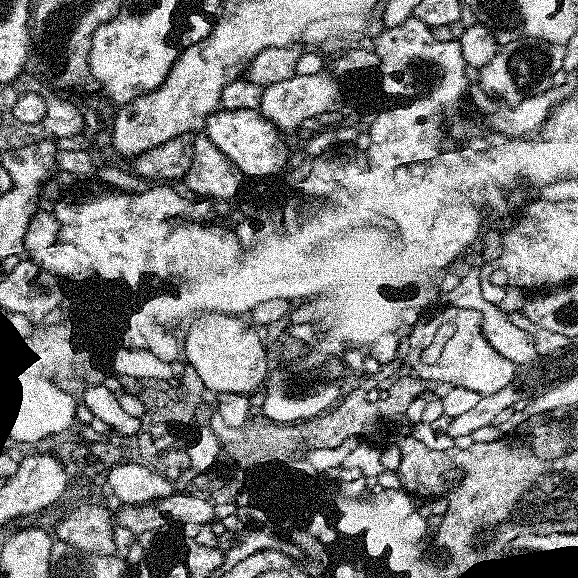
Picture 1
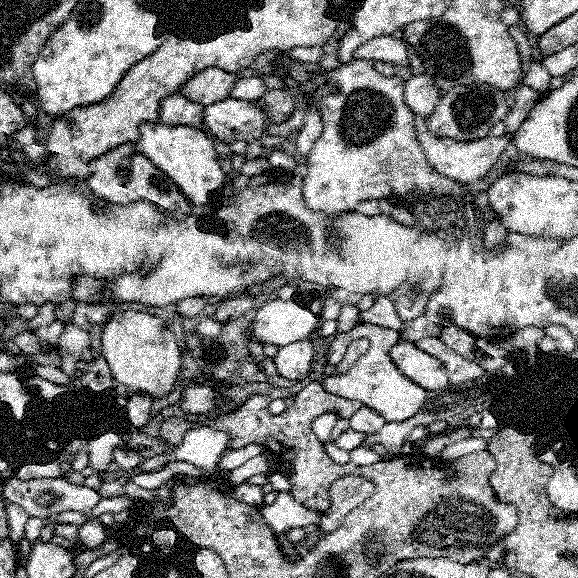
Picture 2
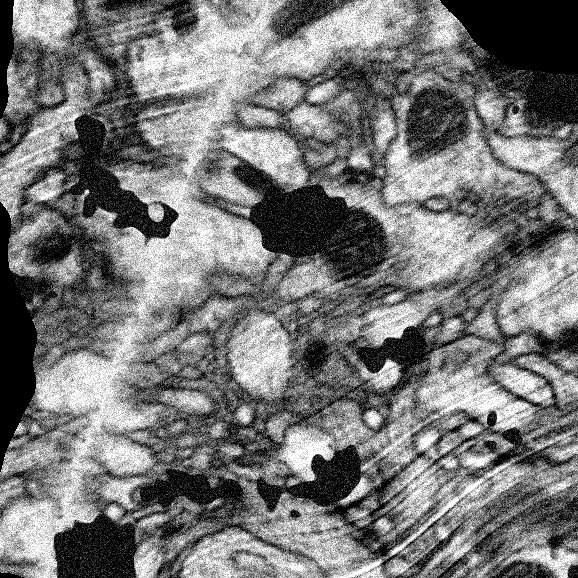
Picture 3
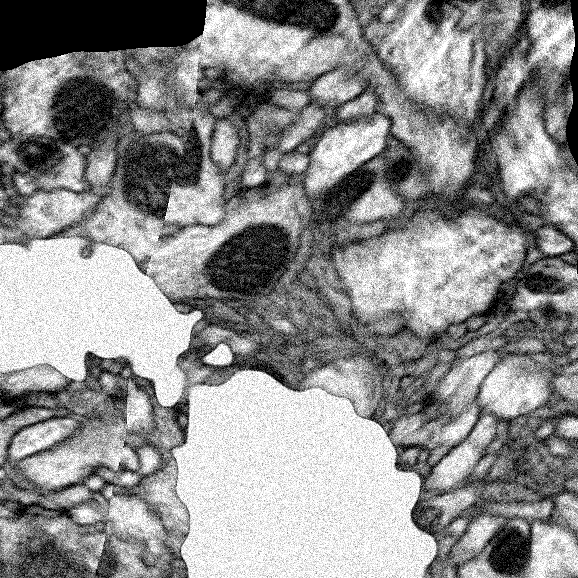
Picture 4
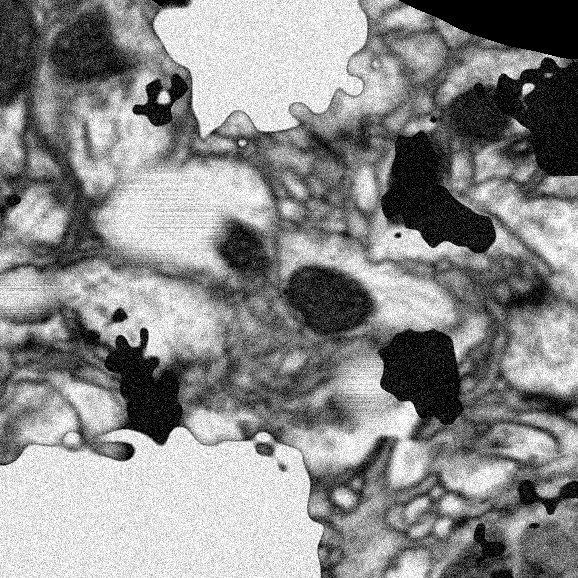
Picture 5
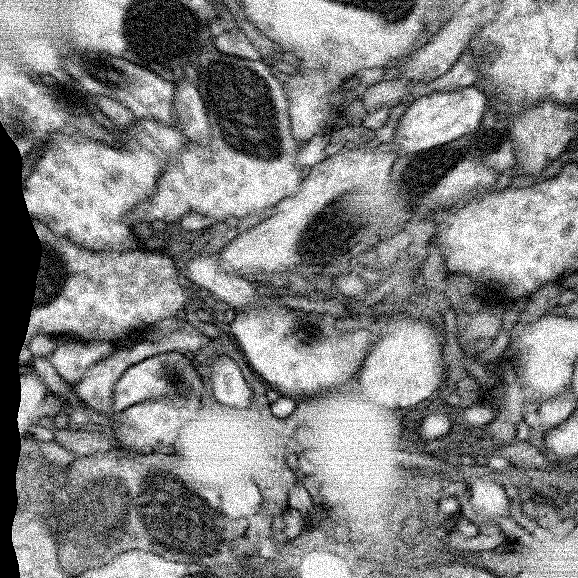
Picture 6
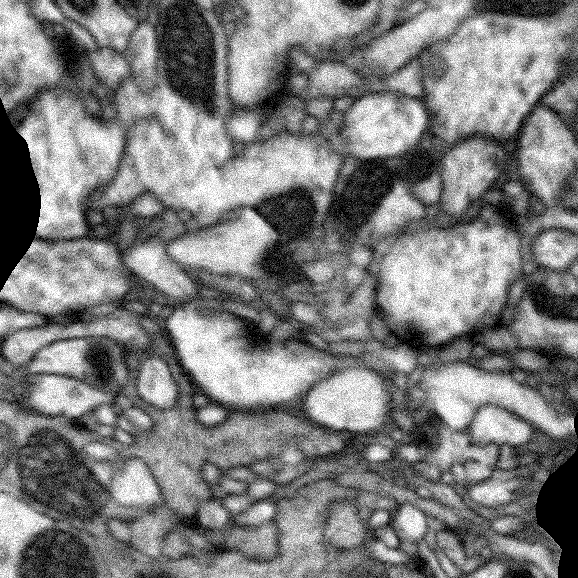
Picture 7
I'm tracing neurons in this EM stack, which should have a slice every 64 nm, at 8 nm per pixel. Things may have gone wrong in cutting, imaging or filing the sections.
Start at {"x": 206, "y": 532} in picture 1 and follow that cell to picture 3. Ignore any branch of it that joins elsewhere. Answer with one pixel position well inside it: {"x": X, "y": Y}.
{"x": 182, "y": 521}

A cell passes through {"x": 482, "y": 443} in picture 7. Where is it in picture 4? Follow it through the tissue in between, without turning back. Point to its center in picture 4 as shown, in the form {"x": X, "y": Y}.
{"x": 505, "y": 388}

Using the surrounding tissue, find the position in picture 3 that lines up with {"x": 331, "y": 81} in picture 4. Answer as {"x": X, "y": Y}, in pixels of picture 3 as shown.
{"x": 283, "y": 84}

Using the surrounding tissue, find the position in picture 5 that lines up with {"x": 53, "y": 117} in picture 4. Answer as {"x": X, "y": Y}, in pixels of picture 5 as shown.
{"x": 507, "y": 121}

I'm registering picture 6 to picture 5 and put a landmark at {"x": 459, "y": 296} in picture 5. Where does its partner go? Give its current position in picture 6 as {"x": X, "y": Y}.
{"x": 216, "y": 249}

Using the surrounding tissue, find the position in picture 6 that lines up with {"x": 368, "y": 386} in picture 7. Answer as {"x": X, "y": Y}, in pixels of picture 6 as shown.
{"x": 416, "y": 344}

